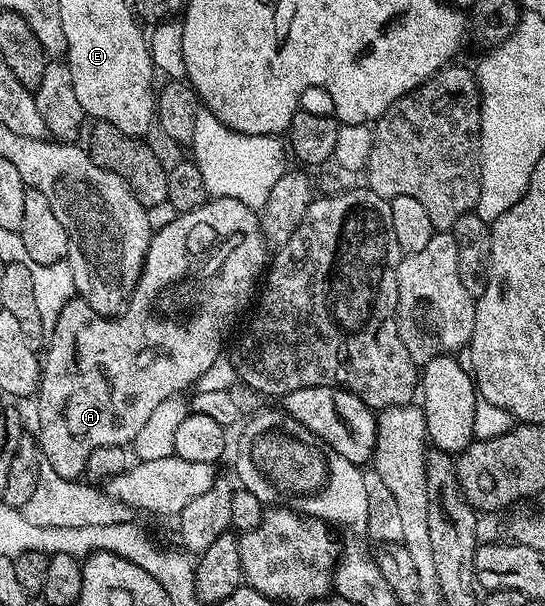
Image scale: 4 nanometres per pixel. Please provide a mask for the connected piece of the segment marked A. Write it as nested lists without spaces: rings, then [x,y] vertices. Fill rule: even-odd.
[[[214,197],[211,198],[205,205],[202,207],[198,207],[194,211],[190,211],[189,213],[179,214],[172,223],[166,225],[166,227],[162,227],[161,229],[155,230],[152,234],[152,238],[150,239],[150,243],[148,244],[148,254],[146,255],[146,259],[144,260],[144,266],[142,267],[142,271],[140,272],[140,278],[138,279],[138,283],[136,284],[136,289],[132,292],[132,296],[129,297],[127,305],[124,306],[123,309],[120,310],[119,313],[111,316],[104,317],[98,311],[94,311],[94,307],[90,307],[85,301],[79,299],[69,299],[64,302],[64,306],[62,307],[61,314],[58,315],[57,325],[54,327],[52,332],[50,332],[50,336],[46,341],[46,348],[42,353],[42,368],[40,370],[40,387],[38,390],[38,396],[35,398],[36,401],[36,417],[40,420],[40,433],[38,432],[38,444],[40,447],[40,455],[41,458],[54,469],[58,473],[58,475],[66,478],[68,481],[75,481],[77,479],[84,477],[84,468],[86,467],[86,463],[90,459],[90,455],[95,451],[98,447],[106,447],[107,445],[122,445],[125,447],[131,446],[135,439],[135,436],[138,435],[138,431],[142,430],[142,427],[146,427],[146,423],[150,419],[150,415],[155,413],[157,409],[161,408],[165,403],[164,401],[168,401],[171,399],[175,393],[180,393],[183,389],[191,390],[193,386],[197,384],[197,381],[202,375],[205,375],[206,371],[210,370],[212,364],[218,360],[226,349],[226,342],[229,340],[228,332],[232,329],[232,324],[236,321],[236,316],[239,315],[240,312],[243,311],[244,308],[249,305],[253,300],[254,294],[258,289],[258,282],[261,280],[262,274],[266,269],[266,262],[270,257],[270,249],[269,246],[264,244],[264,236],[262,235],[262,231],[260,230],[260,218],[258,216],[257,210],[251,209],[250,207],[246,207],[246,203],[238,203],[238,199],[230,199],[229,197]]]

